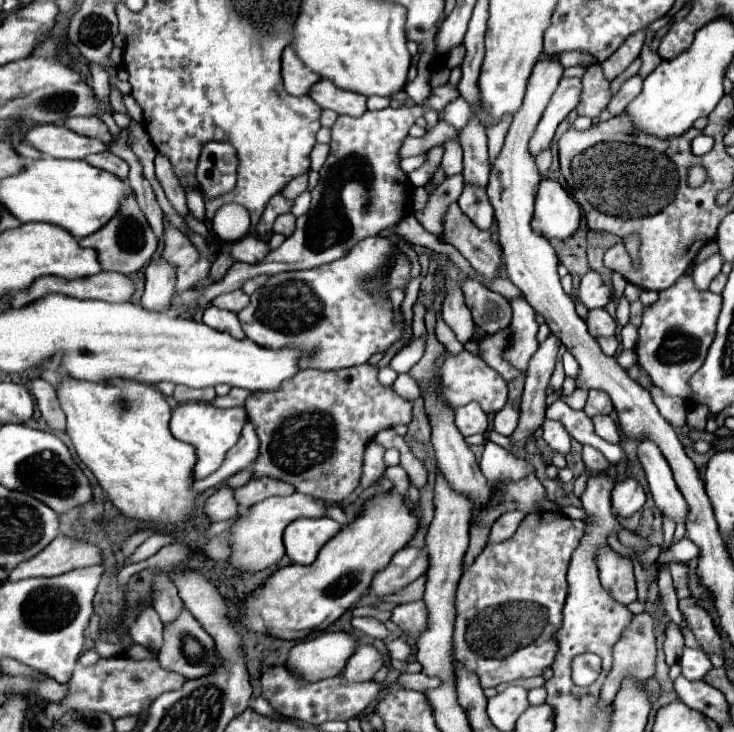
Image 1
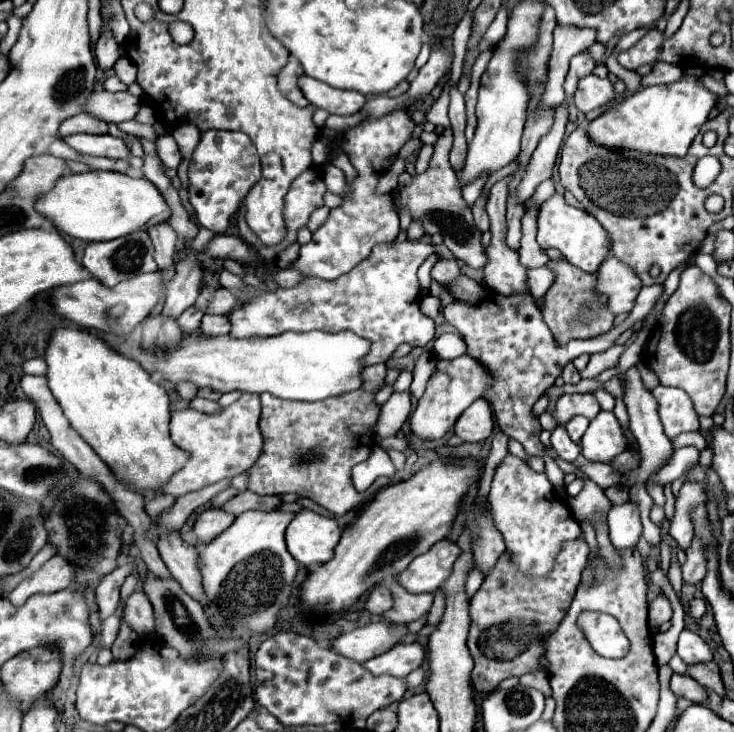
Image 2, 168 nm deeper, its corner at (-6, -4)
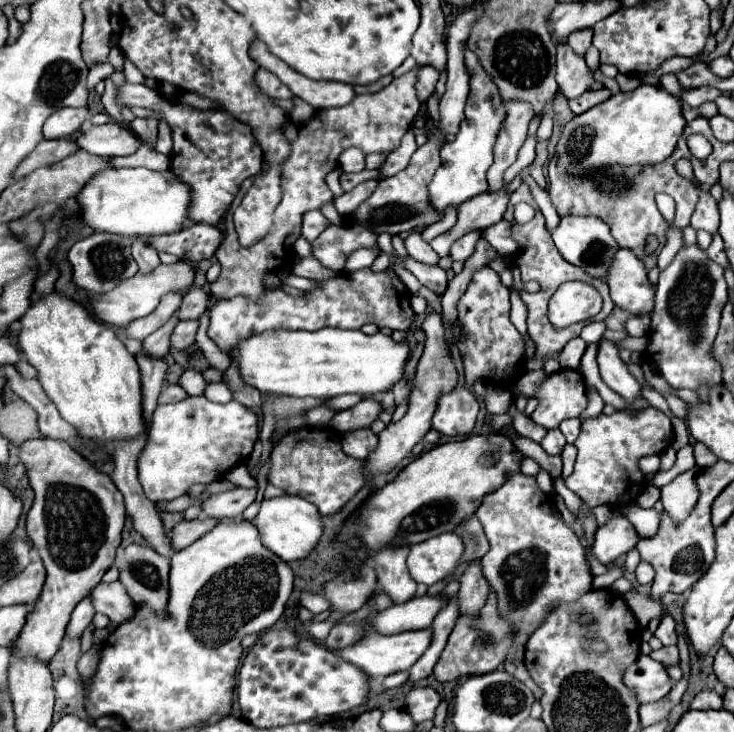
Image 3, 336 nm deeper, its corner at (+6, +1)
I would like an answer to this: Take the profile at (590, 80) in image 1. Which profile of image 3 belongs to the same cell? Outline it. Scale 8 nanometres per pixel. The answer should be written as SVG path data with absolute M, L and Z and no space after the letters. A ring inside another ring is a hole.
M556 41L558 59L556 59L556 81L562 93L568 99L574 99L588 91L588 87L594 83L592 73L588 71L584 57L572 53L572 47L568 41Z

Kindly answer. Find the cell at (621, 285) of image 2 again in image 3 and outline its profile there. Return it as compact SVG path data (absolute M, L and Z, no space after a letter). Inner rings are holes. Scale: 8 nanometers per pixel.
M620 249L616 253L606 283L614 305L630 311L632 315L652 313L656 287L648 281L644 263L630 249Z

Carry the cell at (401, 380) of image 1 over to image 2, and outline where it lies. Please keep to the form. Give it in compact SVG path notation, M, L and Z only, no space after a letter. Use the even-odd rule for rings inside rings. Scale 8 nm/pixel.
M408 390L392 394L390 400L382 404L380 418L374 426L374 438L380 440L386 436L394 436L402 428L402 424L408 420L410 410L412 410L412 396Z

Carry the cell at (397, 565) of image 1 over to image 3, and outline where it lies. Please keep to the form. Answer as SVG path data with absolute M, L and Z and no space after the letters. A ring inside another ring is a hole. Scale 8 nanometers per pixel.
M442 533L420 545L412 545L408 555L408 569L416 583L434 585L446 579L464 553L462 537L456 533Z

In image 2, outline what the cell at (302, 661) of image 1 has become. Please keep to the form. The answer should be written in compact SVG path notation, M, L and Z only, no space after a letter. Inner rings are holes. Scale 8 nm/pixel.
M366 624L362 628L356 628L352 632L342 632L338 638L330 642L330 648L336 650L340 656L346 656L354 662L366 662L382 652L386 652L390 646L398 644L398 640L406 634L404 624L396 624L392 630L388 624Z

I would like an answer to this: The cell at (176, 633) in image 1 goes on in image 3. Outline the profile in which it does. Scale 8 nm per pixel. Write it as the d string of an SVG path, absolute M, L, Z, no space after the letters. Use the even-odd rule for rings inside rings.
M128 545L126 549L118 549L114 567L120 571L120 583L128 589L128 595L134 601L148 603L158 615L164 615L164 607L168 603L168 571L170 571L170 559L160 557L152 547L148 545Z

